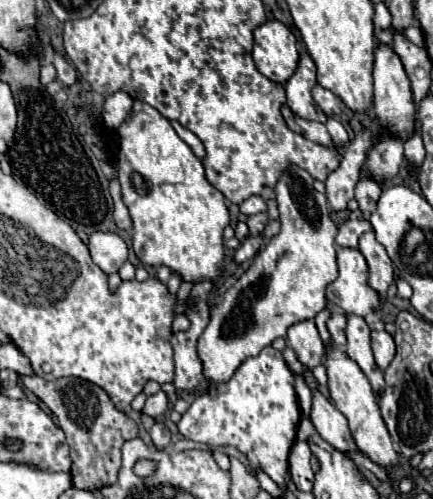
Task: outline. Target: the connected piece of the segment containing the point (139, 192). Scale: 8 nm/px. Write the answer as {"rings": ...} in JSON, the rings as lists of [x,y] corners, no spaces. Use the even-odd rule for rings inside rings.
{"rings":[[[135,101],[133,103],[133,109],[131,113],[127,115],[127,119],[123,121],[123,125],[119,127],[119,147],[117,147],[117,165],[119,165],[119,183],[121,183],[121,195],[123,195],[123,201],[129,209],[129,215],[131,215],[131,221],[133,221],[133,251],[137,255],[137,259],[143,263],[143,265],[151,265],[151,267],[169,267],[173,273],[177,273],[181,277],[181,281],[187,281],[187,283],[193,283],[191,287],[191,293],[187,297],[187,309],[185,309],[185,315],[187,319],[191,321],[191,327],[187,331],[179,331],[179,333],[173,333],[171,335],[171,347],[173,347],[173,353],[175,353],[175,381],[173,385],[179,389],[179,391],[193,391],[197,389],[201,383],[203,383],[203,365],[201,365],[201,359],[197,355],[197,339],[201,337],[201,333],[205,331],[205,327],[209,325],[209,293],[211,289],[215,287],[217,279],[221,277],[223,273],[223,261],[225,261],[225,245],[223,245],[223,229],[229,225],[229,211],[227,211],[227,205],[225,205],[225,197],[205,179],[205,171],[203,171],[203,163],[193,155],[193,151],[189,149],[189,145],[175,133],[175,129],[171,127],[171,123],[157,111],[153,109],[151,105],[143,103],[143,101]]]}

